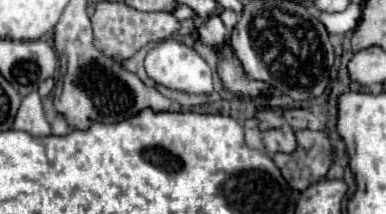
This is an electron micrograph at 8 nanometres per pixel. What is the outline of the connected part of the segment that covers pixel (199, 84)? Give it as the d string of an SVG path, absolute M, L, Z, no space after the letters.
M174 39L162 41L158 43L154 49L150 49L146 53L144 59L144 67L150 79L154 79L156 83L170 87L170 89L178 89L178 91L186 91L186 93L212 93L212 71L208 67L208 63L190 47L186 47L184 43L178 43Z

